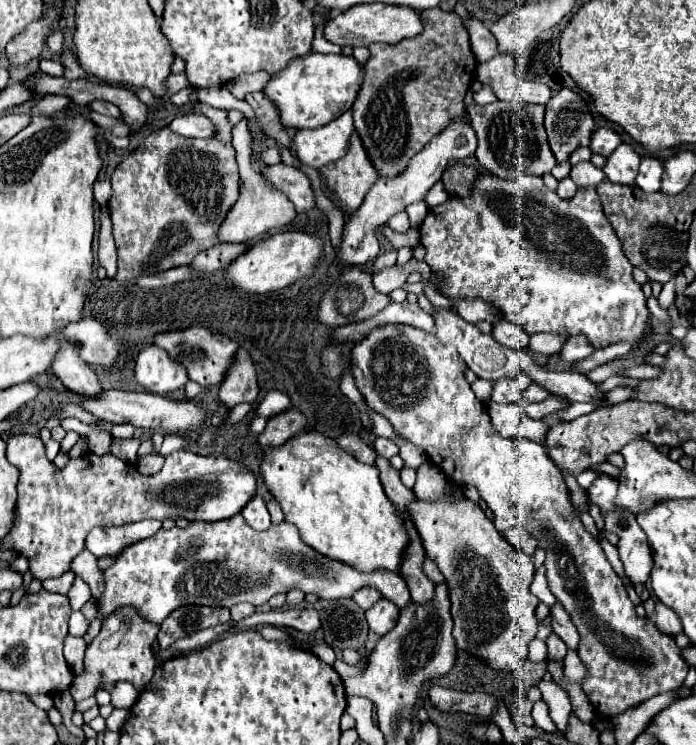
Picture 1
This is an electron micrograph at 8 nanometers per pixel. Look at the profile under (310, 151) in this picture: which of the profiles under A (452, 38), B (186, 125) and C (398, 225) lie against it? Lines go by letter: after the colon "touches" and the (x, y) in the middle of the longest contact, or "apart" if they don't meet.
A: touches (352, 119)
B: apart
C: apart

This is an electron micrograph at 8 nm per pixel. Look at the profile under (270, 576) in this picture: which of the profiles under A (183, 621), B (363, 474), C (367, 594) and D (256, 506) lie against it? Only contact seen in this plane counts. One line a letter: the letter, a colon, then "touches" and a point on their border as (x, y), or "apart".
A: touches (195, 604)
B: touches (335, 559)
C: touches (369, 587)
D: touches (251, 526)

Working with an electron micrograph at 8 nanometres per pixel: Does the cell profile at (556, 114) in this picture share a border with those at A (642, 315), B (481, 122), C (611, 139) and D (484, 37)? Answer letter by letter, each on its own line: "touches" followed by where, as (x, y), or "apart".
A: apart
B: touches (547, 136)
C: touches (590, 137)
D: apart

